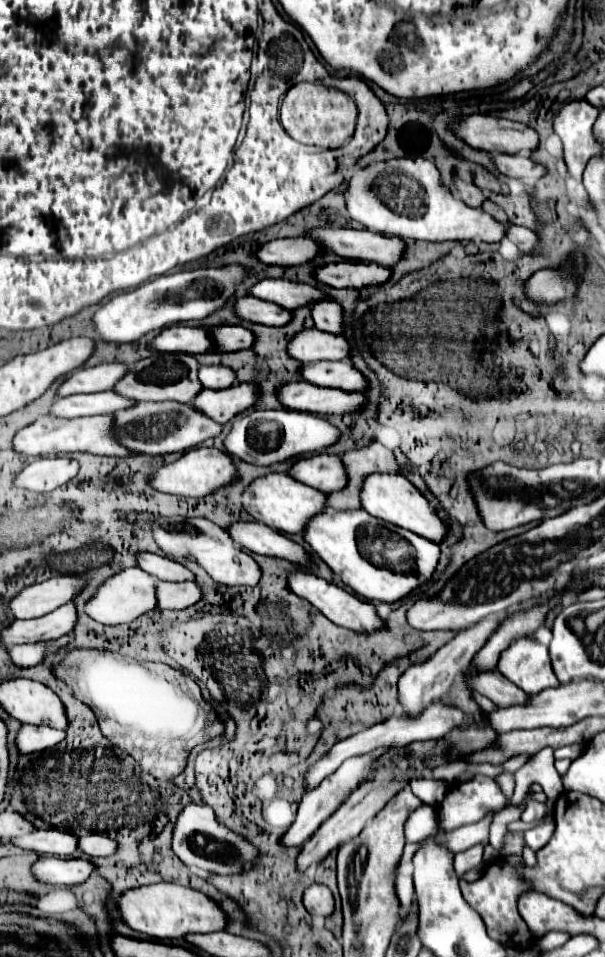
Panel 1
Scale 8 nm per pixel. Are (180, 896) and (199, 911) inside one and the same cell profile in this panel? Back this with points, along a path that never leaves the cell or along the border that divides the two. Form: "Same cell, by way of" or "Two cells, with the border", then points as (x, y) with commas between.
Same cell, by way of (190, 906)

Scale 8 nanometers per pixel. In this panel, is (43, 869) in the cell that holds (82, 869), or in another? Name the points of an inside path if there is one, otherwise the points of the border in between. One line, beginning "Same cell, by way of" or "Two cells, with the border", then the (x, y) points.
Same cell, by way of (64, 869)

